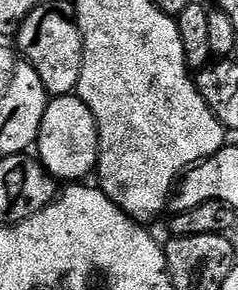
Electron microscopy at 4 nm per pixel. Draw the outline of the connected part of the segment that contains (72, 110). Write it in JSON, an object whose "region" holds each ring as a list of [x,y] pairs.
{"region":[[[80,96],[52,97],[43,114],[35,145],[36,159],[40,160],[50,176],[58,182],[81,182],[92,177],[97,167],[98,146],[97,123]]]}

